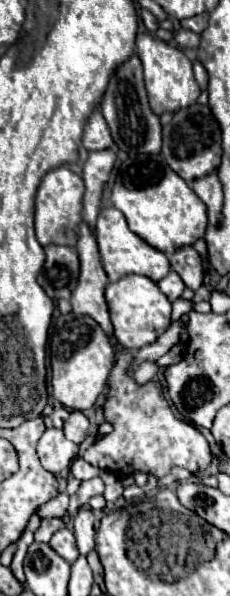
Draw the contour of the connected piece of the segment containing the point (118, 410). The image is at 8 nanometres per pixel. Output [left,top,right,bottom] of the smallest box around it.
[84,353,210,479]

